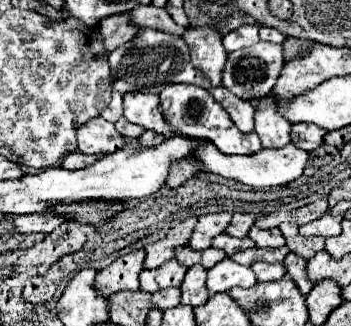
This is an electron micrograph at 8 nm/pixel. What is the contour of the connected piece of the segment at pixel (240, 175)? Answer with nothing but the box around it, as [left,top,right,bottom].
[192,143,308,189]

